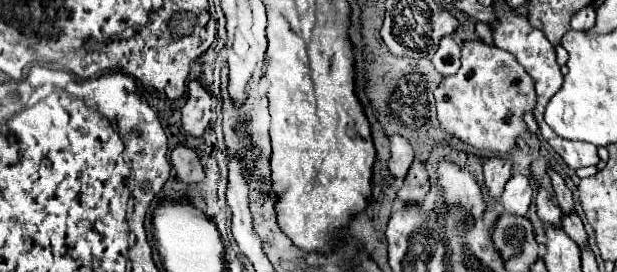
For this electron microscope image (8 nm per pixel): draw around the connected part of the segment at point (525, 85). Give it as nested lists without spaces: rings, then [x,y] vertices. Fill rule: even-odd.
[[[479,40],[465,42],[461,48],[461,68],[453,76],[445,76],[439,86],[435,88],[435,100],[437,100],[437,120],[441,124],[441,130],[455,136],[465,146],[471,146],[475,150],[487,150],[495,154],[509,154],[527,132],[527,124],[523,120],[525,112],[535,110],[535,84],[533,78],[525,72],[525,68],[517,62],[517,58],[501,50],[497,46],[487,46]]]

